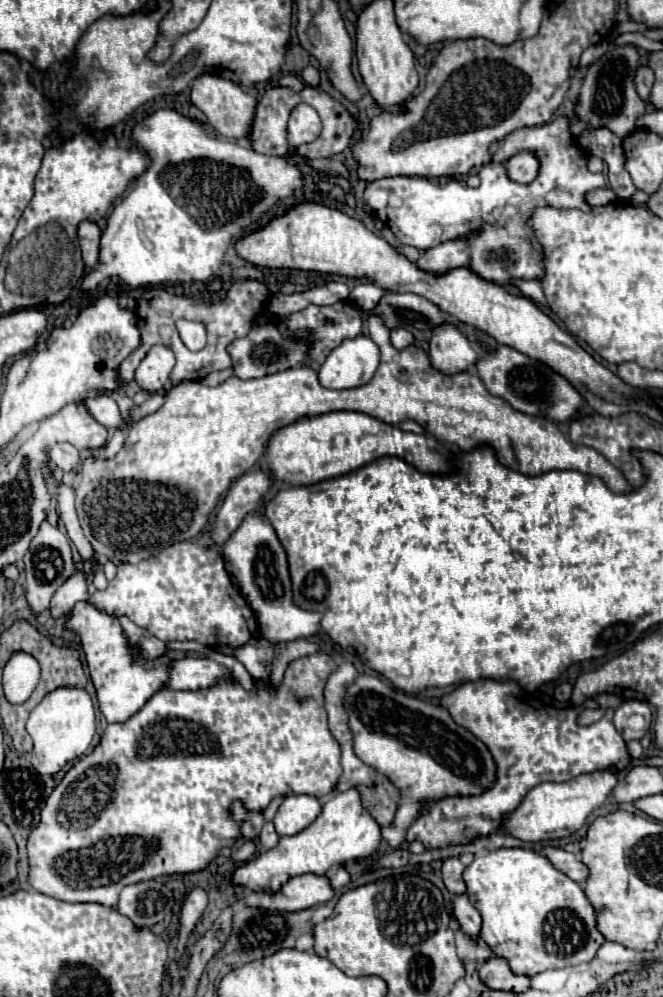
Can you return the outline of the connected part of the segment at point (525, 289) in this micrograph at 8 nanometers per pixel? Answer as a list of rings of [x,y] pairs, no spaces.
[[[514,280],[514,284],[516,284],[516,288],[522,290],[524,296],[528,296],[530,300],[534,300],[536,304],[548,306],[548,304],[546,304],[546,296],[544,296],[542,286],[540,286],[538,280]]]

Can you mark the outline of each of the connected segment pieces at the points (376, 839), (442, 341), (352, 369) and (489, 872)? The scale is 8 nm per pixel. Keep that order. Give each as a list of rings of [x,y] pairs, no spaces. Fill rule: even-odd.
[[[358,788],[346,792],[336,792],[322,808],[322,814],[300,834],[282,836],[278,846],[258,854],[242,868],[236,868],[234,882],[242,884],[254,892],[278,892],[288,878],[302,874],[326,874],[332,864],[344,864],[348,860],[368,858],[376,852],[382,842],[380,824],[364,808]]]
[[[452,324],[438,326],[430,338],[430,362],[442,374],[458,374],[474,366],[480,358],[476,346]]]
[[[360,334],[330,352],[318,376],[326,388],[356,388],[368,384],[380,362],[380,350],[370,336]]]
[[[498,848],[486,856],[476,856],[474,862],[464,870],[464,882],[468,886],[468,898],[482,914],[480,938],[492,948],[498,958],[506,958],[514,974],[536,976],[544,970],[576,966],[596,956],[604,936],[596,928],[596,914],[586,898],[580,884],[570,880],[566,874],[556,870],[552,862],[528,848]]]

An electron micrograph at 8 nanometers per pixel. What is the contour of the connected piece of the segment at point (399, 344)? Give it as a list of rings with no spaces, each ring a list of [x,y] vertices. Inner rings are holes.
[[[394,328],[390,332],[390,340],[392,340],[394,348],[402,350],[402,348],[406,348],[406,346],[410,346],[414,342],[414,336],[408,330],[404,330],[404,328]]]

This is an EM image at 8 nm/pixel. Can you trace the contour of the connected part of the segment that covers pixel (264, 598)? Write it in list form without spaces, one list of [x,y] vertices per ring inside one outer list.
[[[248,514],[238,526],[238,530],[230,536],[230,540],[222,546],[222,558],[226,562],[228,574],[242,590],[242,596],[246,598],[246,602],[250,602],[250,608],[258,618],[260,632],[266,640],[278,644],[318,634],[322,614],[302,610],[294,604],[286,552],[268,522],[254,514]]]

